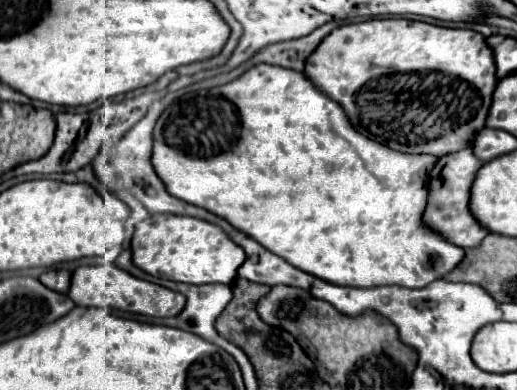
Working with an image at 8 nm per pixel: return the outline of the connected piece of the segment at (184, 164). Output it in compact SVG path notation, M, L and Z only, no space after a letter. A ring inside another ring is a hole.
M257 64L251 70L247 70L243 76L239 76L237 80L225 86L199 90L197 98L181 98L177 104L171 106L169 114L163 114L159 118L153 132L153 168L163 178L167 190L173 196L225 218L237 230L243 230L253 240L261 242L267 250L285 258L291 266L307 274L313 274L321 280L327 280L339 286L357 286L357 288L373 288L373 286L423 288L433 280L439 280L445 274L449 274L463 260L465 250L457 250L457 246L449 246L445 238L437 238L433 230L425 230L425 226L421 226L421 210L425 210L425 198L429 196L427 174L435 166L435 162L437 162L435 156L395 152L359 134L357 130L353 130L353 124L349 122L349 118L345 118L345 110L337 106L337 102L331 102L331 98L327 98L323 92L319 92L317 86L313 86L311 80L305 76L305 72L281 70L279 66L269 66L269 64Z

